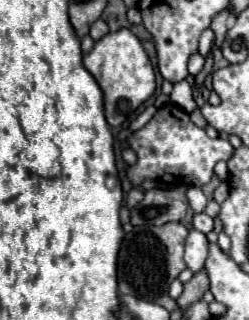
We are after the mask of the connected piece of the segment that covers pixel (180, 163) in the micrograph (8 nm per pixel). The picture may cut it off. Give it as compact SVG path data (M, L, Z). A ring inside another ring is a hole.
M167 102L161 106L153 118L137 132L129 136L131 148L137 152L137 162L127 166L127 178L133 186L141 186L143 180L155 180L163 184L177 184L183 172L183 184L207 184L213 178L213 168L221 160L229 160L233 156L233 146L229 140L215 138L211 140L203 128L197 128L189 114L177 104Z

